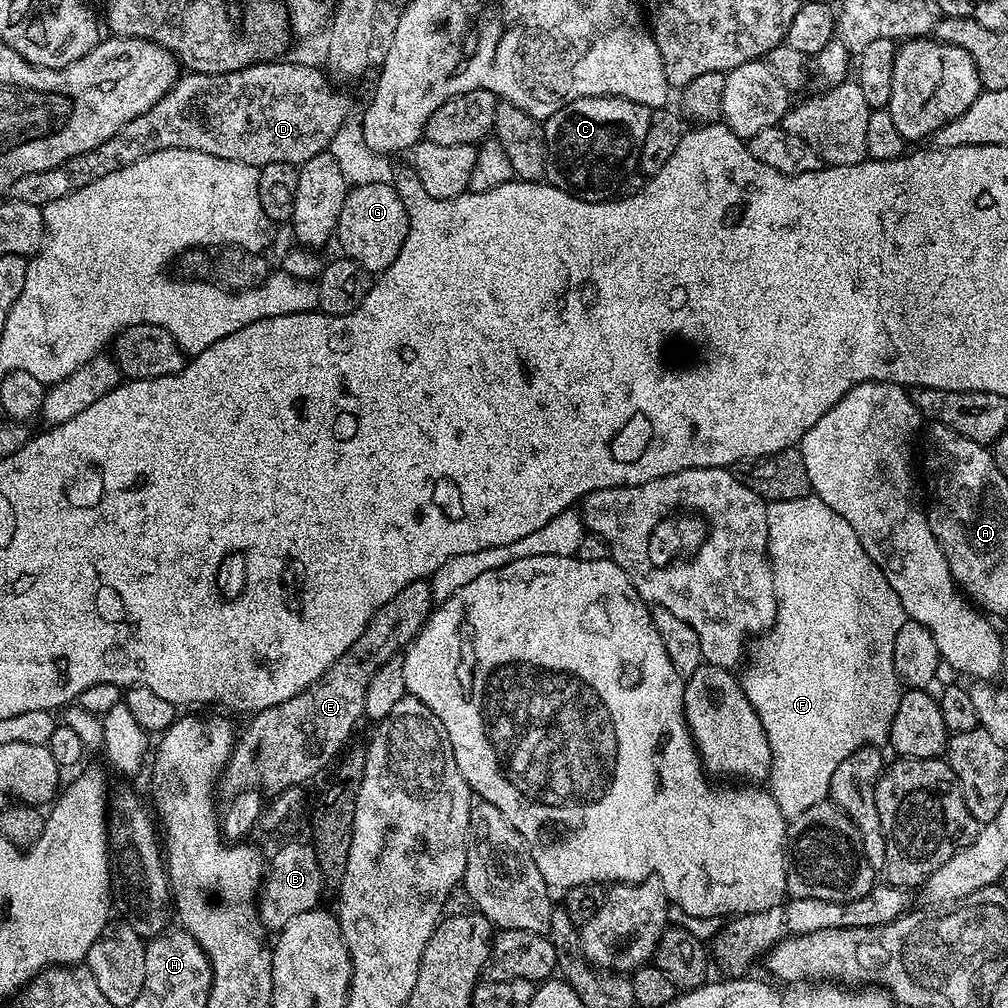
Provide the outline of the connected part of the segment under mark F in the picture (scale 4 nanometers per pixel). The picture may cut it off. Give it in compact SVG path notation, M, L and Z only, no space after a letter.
M814 494L799 496L793 500L772 500L768 504L766 522L768 523L768 560L772 563L776 595L776 621L767 632L751 641L746 652L746 663L743 665L744 676L742 672L739 682L744 687L750 706L754 706L758 714L758 722L762 722L762 730L766 730L766 738L770 742L772 775L766 781L767 787L771 791L774 802L778 802L785 821L790 822L798 818L798 814L810 810L810 806L823 804L829 799L828 787L830 778L834 778L834 770L838 770L838 765L844 759L850 758L854 750L888 744L890 726L894 722L894 714L898 710L898 702L902 695L902 681L894 670L894 650L898 647L899 640L896 639L899 638L904 624L906 625L906 617L898 594L894 594L890 582L886 582L884 572L873 562L870 554L862 550L862 542L858 542L858 534L850 530L850 522L834 514L834 510L826 506L826 502L822 502Z

